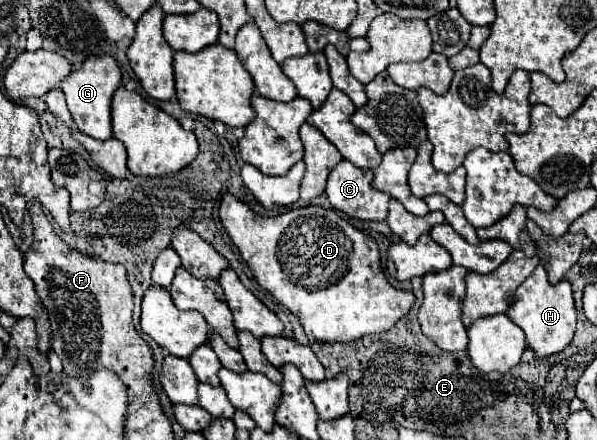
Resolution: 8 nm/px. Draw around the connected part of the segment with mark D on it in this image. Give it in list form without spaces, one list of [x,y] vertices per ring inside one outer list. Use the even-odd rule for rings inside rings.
[[[225,194],[219,216],[243,260],[253,270],[257,282],[301,320],[309,342],[353,342],[367,334],[381,334],[403,318],[415,304],[413,292],[397,290],[387,282],[381,270],[377,242],[353,228],[331,208],[325,210],[319,206],[305,206],[279,216],[263,218],[233,194]]]

